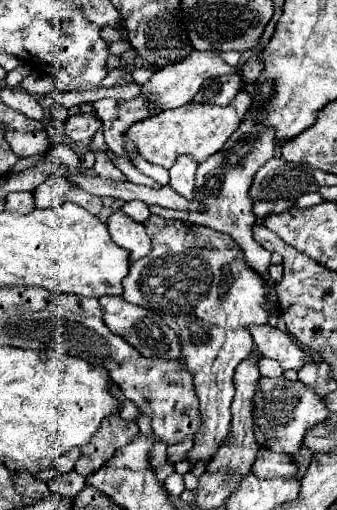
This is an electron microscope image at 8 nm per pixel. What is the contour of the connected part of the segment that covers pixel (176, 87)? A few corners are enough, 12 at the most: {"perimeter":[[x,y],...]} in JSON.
{"perimeter":[[195,50],[141,86],[153,112],[193,100],[211,76],[231,74],[219,52]]}

